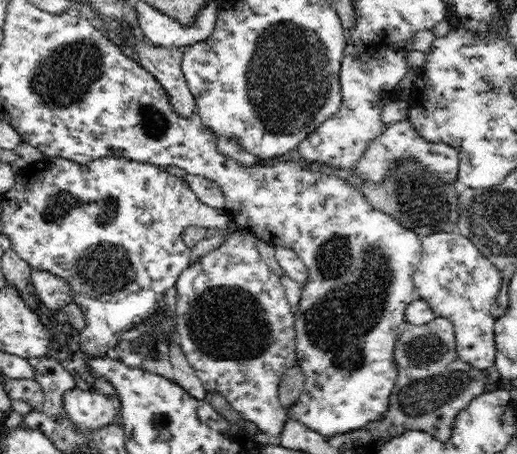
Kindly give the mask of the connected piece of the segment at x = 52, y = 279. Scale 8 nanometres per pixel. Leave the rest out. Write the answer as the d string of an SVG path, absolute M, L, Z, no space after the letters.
M31 267L32 291L40 299L40 302L52 312L58 313L66 304L72 304L72 291L68 283L60 276L53 275L48 271L36 270Z

